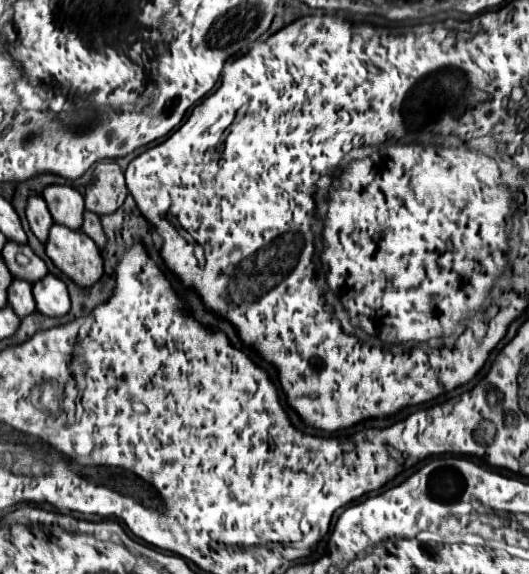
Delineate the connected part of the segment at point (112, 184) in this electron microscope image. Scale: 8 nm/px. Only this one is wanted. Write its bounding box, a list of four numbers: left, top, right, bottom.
[85,161,127,215]

